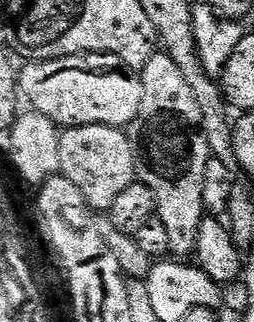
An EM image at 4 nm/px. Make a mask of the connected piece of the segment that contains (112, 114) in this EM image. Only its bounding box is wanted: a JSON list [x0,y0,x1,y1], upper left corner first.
[17,53,142,127]

